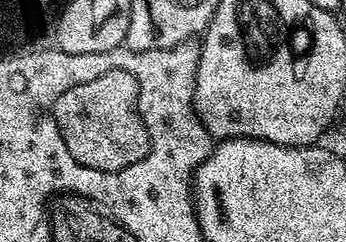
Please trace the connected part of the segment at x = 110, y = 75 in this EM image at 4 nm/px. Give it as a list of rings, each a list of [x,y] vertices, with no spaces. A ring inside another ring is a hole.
[[[125,70],[102,72],[102,76],[97,76],[95,80],[74,84],[70,92],[62,92],[62,96],[58,96],[52,115],[56,118],[58,132],[62,132],[62,140],[66,140],[66,148],[70,148],[70,156],[74,156],[74,160],[86,168],[106,173],[126,170],[146,157],[152,146],[148,139],[146,118],[142,113],[142,83]]]

